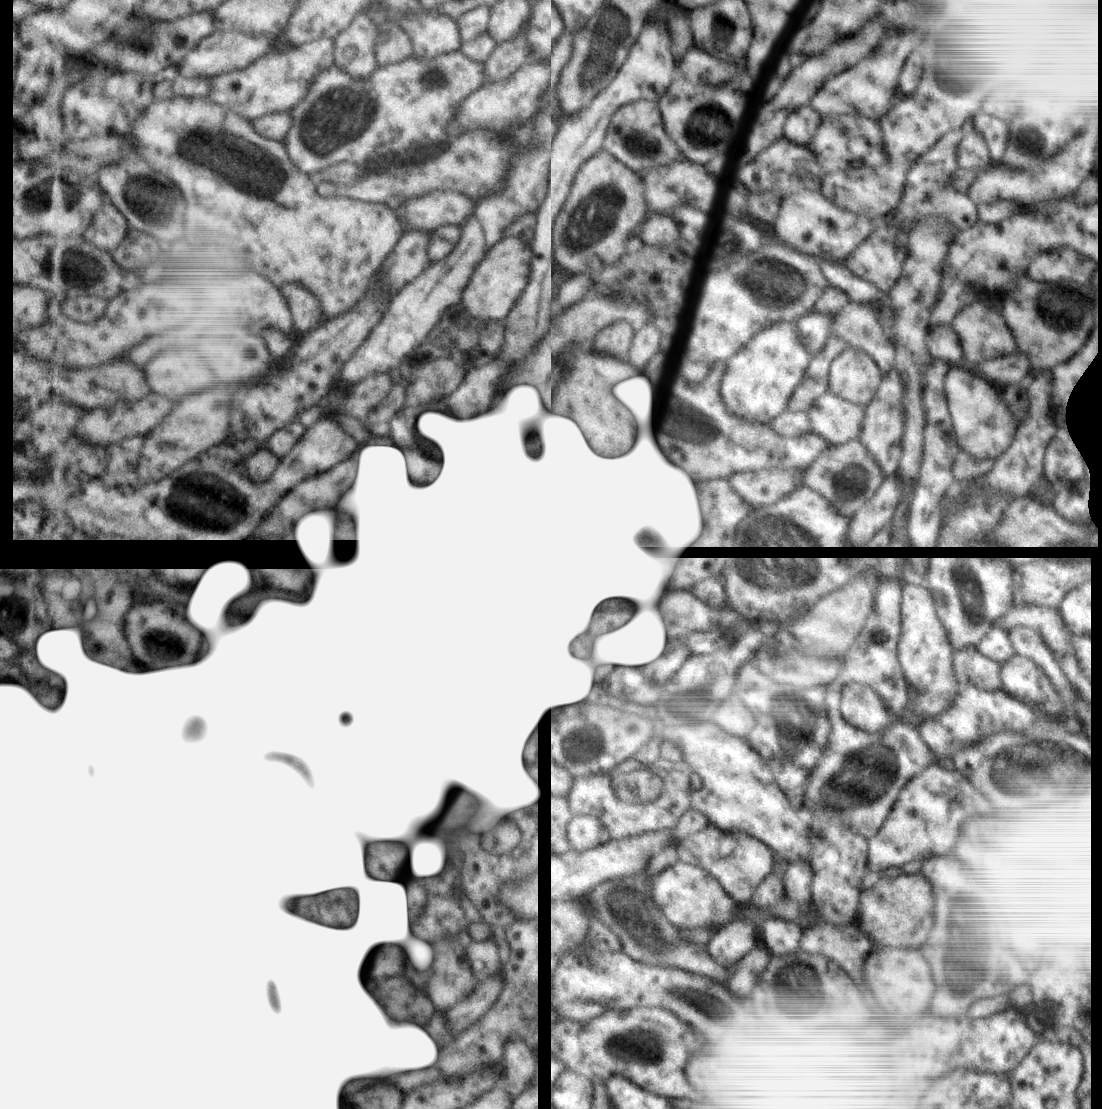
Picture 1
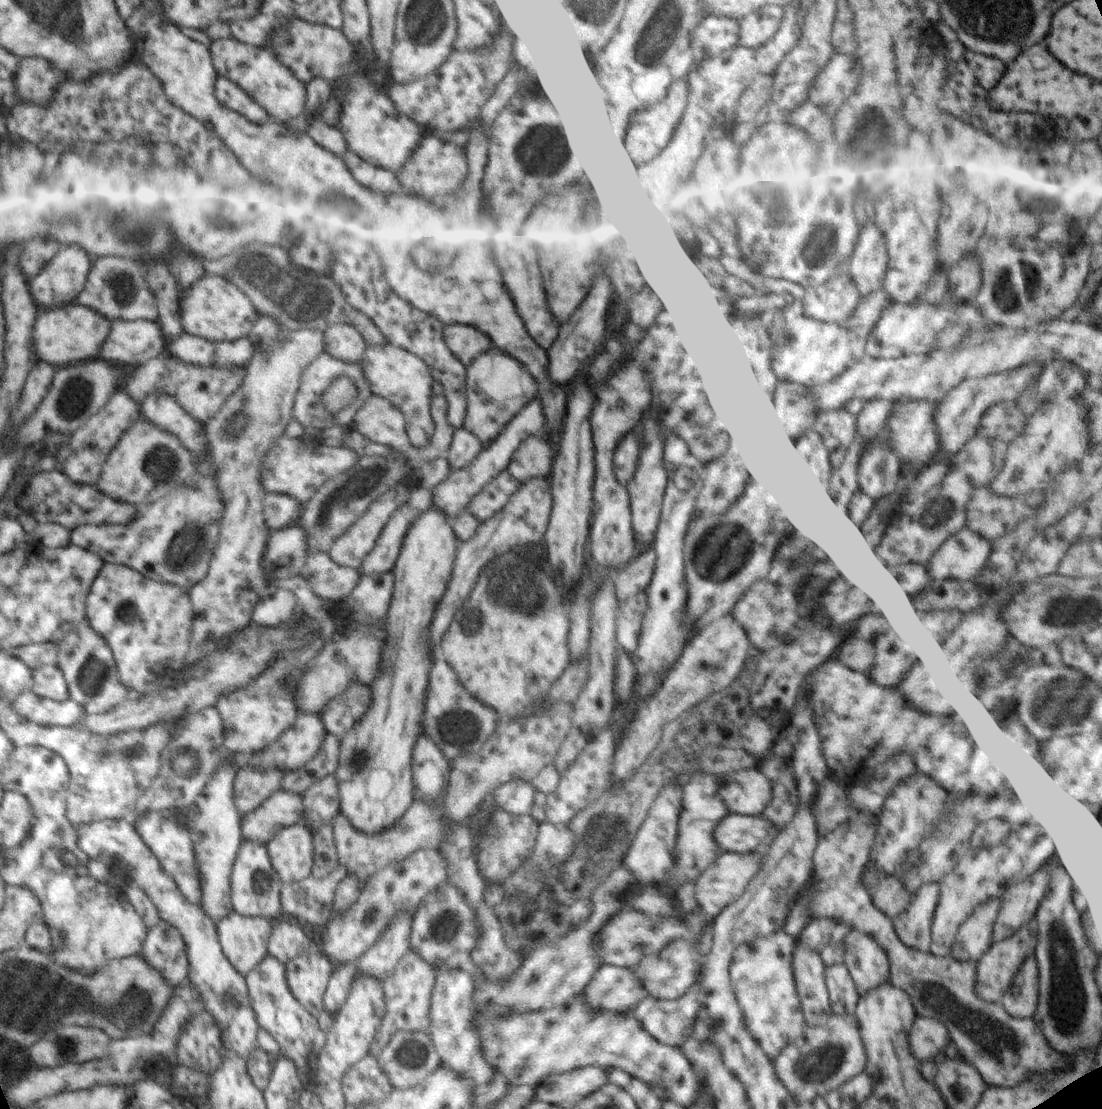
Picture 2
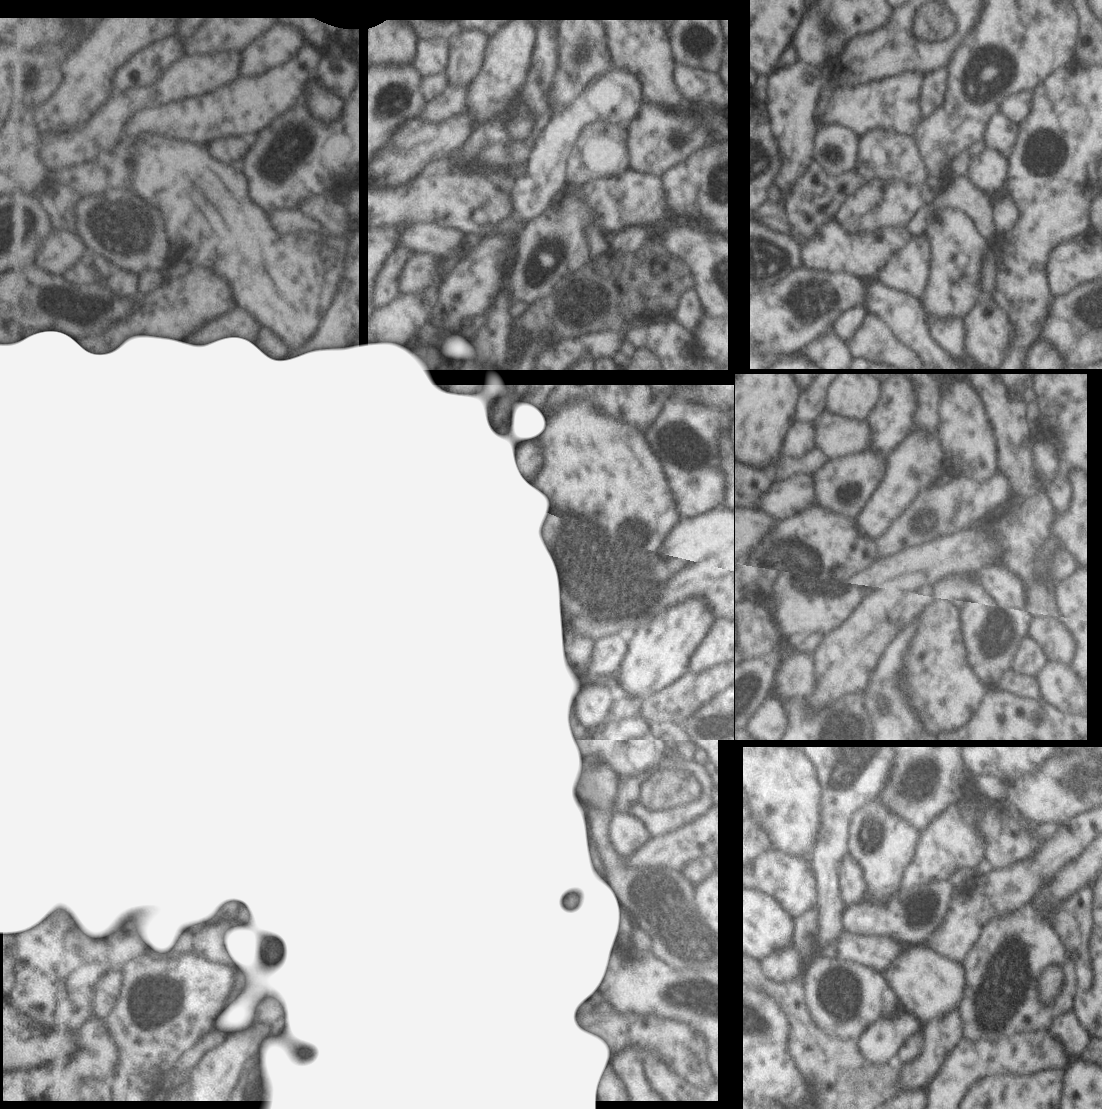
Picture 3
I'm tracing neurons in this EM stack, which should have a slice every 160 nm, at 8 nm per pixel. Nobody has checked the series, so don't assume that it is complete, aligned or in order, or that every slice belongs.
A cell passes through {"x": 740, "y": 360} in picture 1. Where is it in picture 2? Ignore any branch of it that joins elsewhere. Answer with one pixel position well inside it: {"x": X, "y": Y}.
{"x": 374, "y": 772}

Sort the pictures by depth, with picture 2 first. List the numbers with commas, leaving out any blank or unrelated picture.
2, 3, 1

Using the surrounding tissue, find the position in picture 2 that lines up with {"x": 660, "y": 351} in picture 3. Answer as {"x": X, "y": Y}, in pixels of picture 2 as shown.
{"x": 509, "y": 822}

